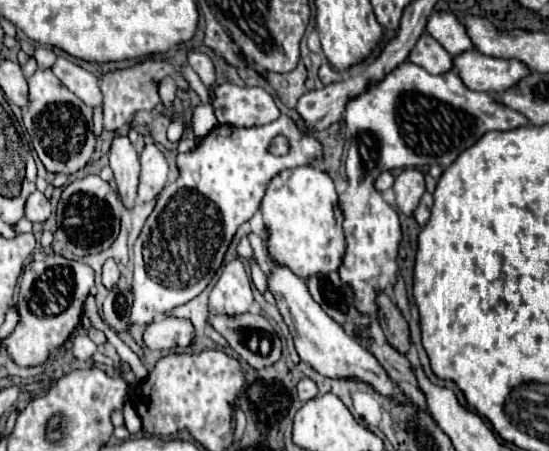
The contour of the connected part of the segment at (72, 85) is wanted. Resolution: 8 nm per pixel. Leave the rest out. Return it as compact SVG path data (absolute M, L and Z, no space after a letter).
M58 58L56 64L52 66L52 72L86 106L96 108L96 106L102 104L102 92L100 92L100 86L98 86L98 78L92 72L84 70L82 66L78 66L78 64L74 64L66 58Z

